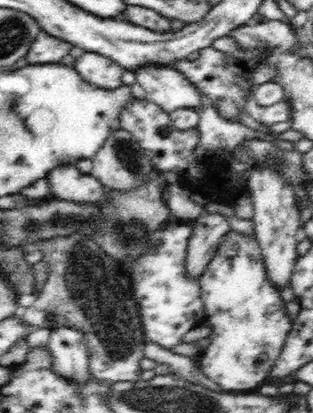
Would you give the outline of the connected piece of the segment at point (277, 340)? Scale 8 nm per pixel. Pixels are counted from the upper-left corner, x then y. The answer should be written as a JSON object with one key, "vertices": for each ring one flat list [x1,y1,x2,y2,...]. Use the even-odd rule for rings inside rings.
{"vertices":[[229,231,200,277,200,292,207,325,212,329,211,343,197,361,202,372,227,392,247,393,264,384,285,345,292,323,281,291,273,286,265,272,256,238]]}

